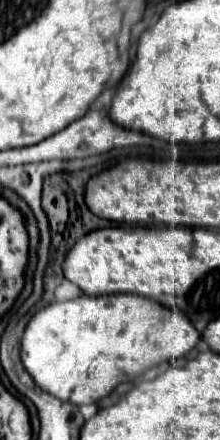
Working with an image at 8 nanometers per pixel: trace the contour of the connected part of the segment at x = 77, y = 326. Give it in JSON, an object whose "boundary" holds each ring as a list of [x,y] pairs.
{"boundary":[[[130,293],[106,297],[82,295],[72,301],[56,301],[40,309],[30,319],[22,335],[22,363],[44,391],[62,401],[84,405],[104,399],[112,393],[116,385],[140,377],[144,371],[148,371],[154,365],[160,365],[162,361],[184,357],[188,351],[196,347],[198,341],[200,333],[184,313],[174,311],[154,299]]]}

